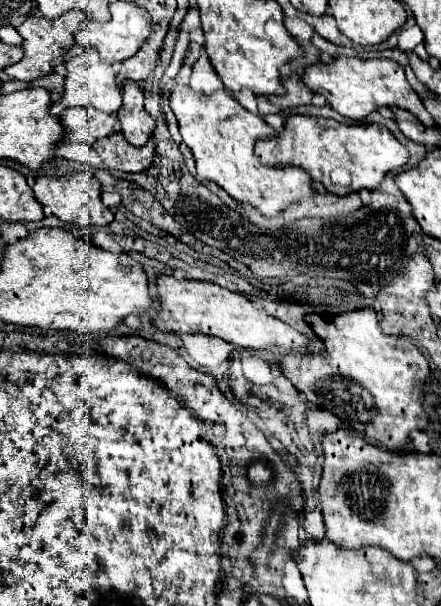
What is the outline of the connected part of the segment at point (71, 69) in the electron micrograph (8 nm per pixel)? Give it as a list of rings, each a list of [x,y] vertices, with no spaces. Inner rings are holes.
[[[86,49],[82,55],[68,59],[66,63],[64,95],[56,105],[60,107],[96,107],[104,113],[116,113],[122,105],[122,89],[116,85],[116,73],[108,63],[102,63],[96,49]]]

